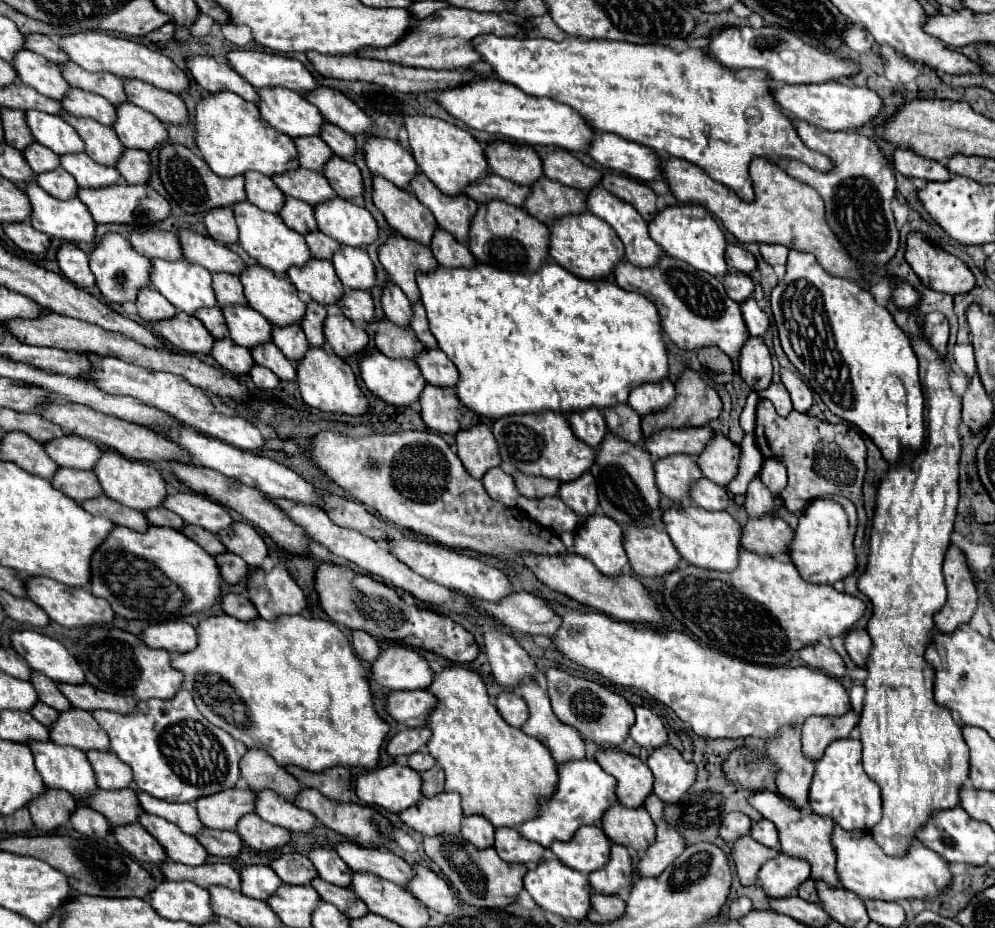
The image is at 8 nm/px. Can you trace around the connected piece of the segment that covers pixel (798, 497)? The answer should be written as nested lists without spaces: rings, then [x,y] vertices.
[[[759,400],[755,438],[765,458],[777,458],[787,468],[789,484],[779,496],[783,498],[787,510],[801,512],[815,498],[841,494],[857,506],[859,526],[863,524],[863,520],[867,520],[861,498],[863,478],[867,472],[867,448],[855,426],[851,424],[833,426],[829,422],[817,420],[797,410],[793,410],[787,418],[783,418],[775,412],[769,400]]]

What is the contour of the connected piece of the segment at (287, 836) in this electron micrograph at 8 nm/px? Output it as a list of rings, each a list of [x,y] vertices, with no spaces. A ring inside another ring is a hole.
[[[247,814],[237,824],[237,834],[243,838],[243,842],[259,852],[277,850],[291,842],[291,832],[279,826],[273,826],[265,820],[261,820],[257,814]]]

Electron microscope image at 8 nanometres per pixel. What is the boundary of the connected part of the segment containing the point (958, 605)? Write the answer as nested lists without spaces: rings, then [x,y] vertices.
[[[951,544],[947,550],[943,576],[947,584],[947,602],[939,614],[935,614],[935,626],[939,632],[951,634],[959,626],[967,624],[977,610],[977,590],[973,576],[963,552],[955,544]]]

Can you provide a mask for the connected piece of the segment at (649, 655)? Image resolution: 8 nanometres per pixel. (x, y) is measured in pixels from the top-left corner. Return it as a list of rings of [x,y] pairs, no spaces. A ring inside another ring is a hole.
[[[559,604],[551,608],[563,618],[563,626],[551,638],[553,646],[573,662],[591,668],[613,684],[633,686],[645,690],[655,700],[673,708],[673,712],[687,724],[697,736],[703,738],[743,738],[743,736],[773,736],[781,728],[793,726],[801,730],[809,716],[843,716],[851,710],[851,698],[839,680],[813,670],[813,668],[767,668],[759,664],[747,664],[723,652],[697,644],[691,636],[671,630],[639,630],[633,624],[617,622],[599,612],[579,612]]]

